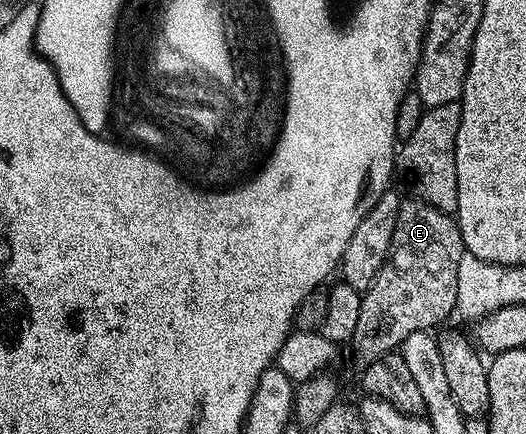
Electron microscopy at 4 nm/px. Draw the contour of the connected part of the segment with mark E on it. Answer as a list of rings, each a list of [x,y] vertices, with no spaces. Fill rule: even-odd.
[[[404,198],[400,202],[387,260],[384,261],[382,269],[379,270],[370,287],[362,292],[361,314],[350,342],[350,346],[355,347],[356,353],[359,354],[355,359],[356,368],[359,369],[369,366],[377,356],[399,349],[411,333],[430,332],[438,323],[445,322],[455,311],[457,265],[461,265],[461,257],[465,253],[459,224],[448,212],[429,205],[424,199],[410,198]]]

